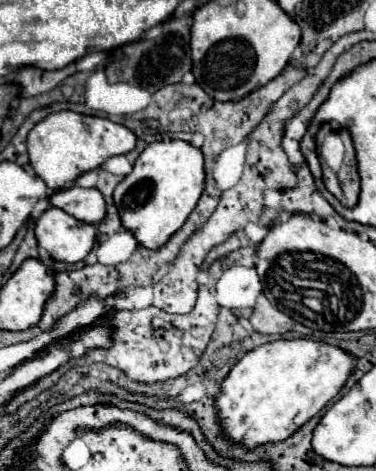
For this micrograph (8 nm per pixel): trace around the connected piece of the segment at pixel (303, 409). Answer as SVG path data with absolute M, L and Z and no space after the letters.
M277 339L265 343L249 353L229 371L221 385L221 393L215 399L219 409L219 419L223 425L225 437L231 437L249 449L269 441L283 441L291 433L295 433L303 423L307 423L313 415L317 415L345 385L351 373L357 367L357 357L337 345L311 341L311 339Z

